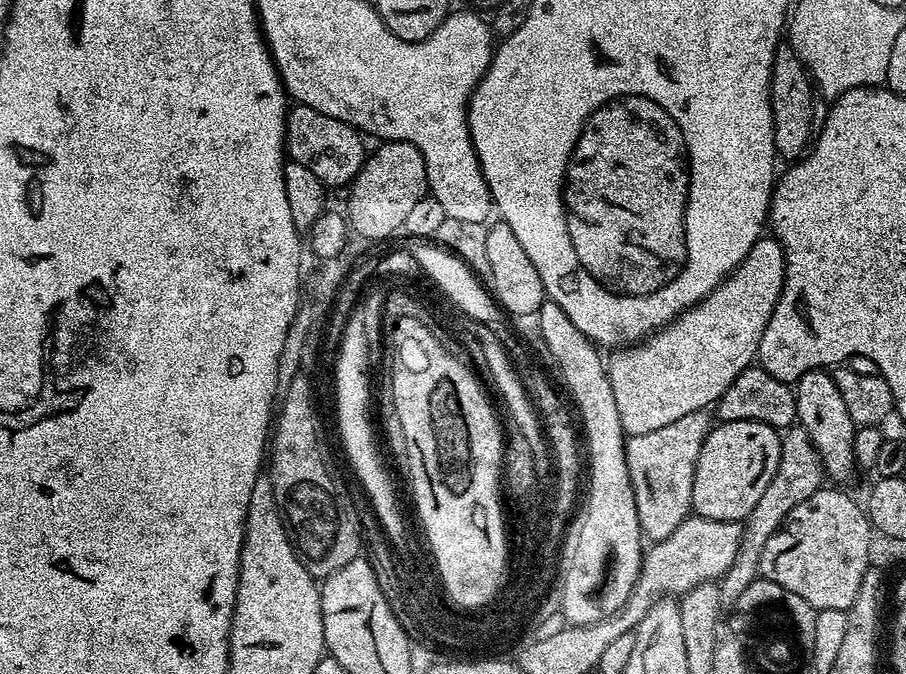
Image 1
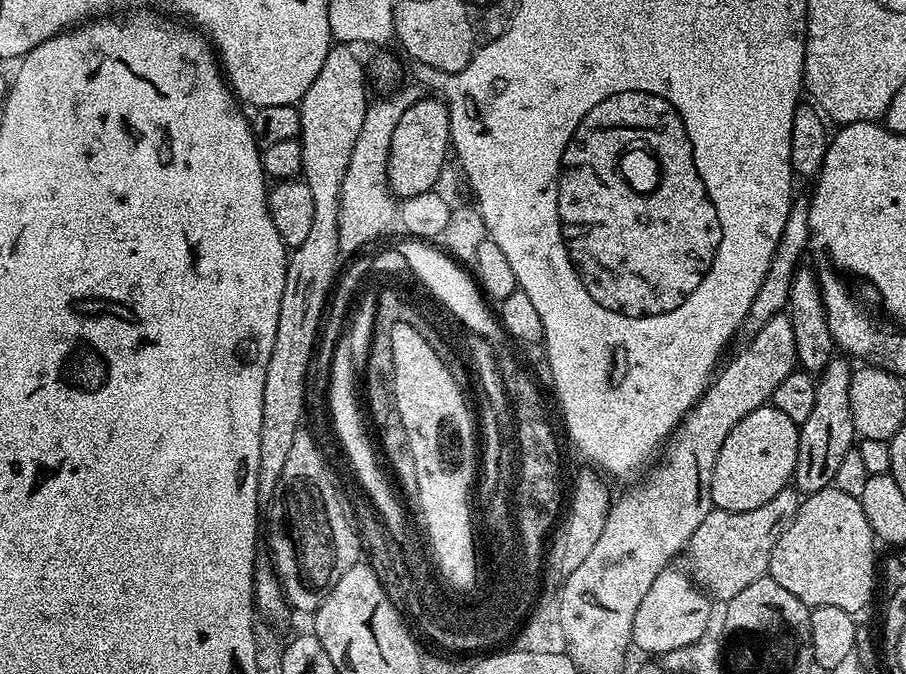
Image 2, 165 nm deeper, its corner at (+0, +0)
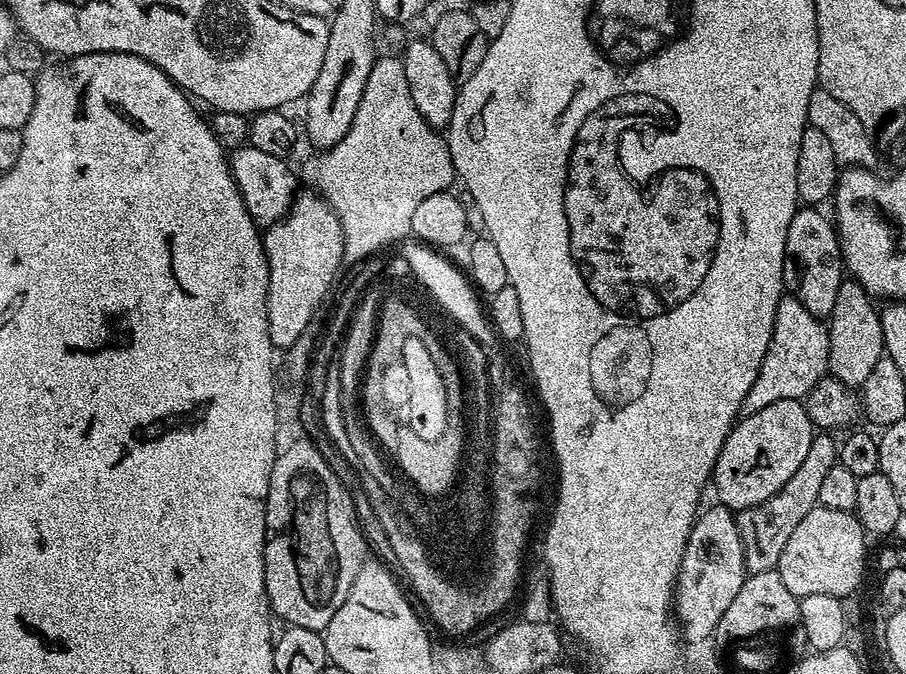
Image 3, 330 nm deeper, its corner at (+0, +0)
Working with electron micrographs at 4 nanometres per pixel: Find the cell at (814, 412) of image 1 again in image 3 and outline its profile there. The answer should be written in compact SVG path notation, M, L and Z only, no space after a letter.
M800 206L797 207L794 218L790 218L790 230L786 230L784 247L784 290L787 295L798 298L798 302L802 302L810 314L828 318L834 310L834 301L838 299L838 286L846 278L846 269L833 221L829 217L827 220L820 211L816 206Z

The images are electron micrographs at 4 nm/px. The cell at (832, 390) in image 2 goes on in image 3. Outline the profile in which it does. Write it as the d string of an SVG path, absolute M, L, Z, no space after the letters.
M845 278L838 286L838 299L834 301L834 310L827 321L830 354L828 372L838 378L848 388L859 389L870 378L874 366L885 356L882 322L873 297L869 296L856 280Z

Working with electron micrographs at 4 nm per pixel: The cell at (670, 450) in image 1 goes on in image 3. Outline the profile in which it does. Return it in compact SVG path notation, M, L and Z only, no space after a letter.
M787 294L781 296L776 307L770 346L766 350L766 358L762 358L758 378L754 378L754 386L750 386L750 392L744 399L743 415L749 416L766 406L774 406L774 402L803 401L808 391L828 372L829 354L827 323L821 317L810 314L798 298Z

